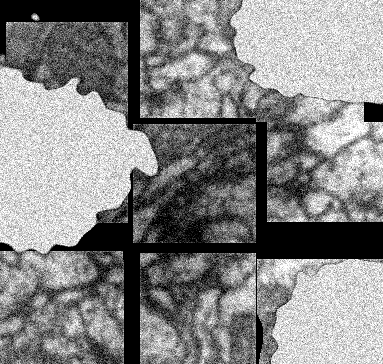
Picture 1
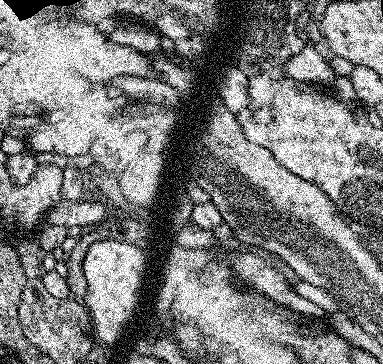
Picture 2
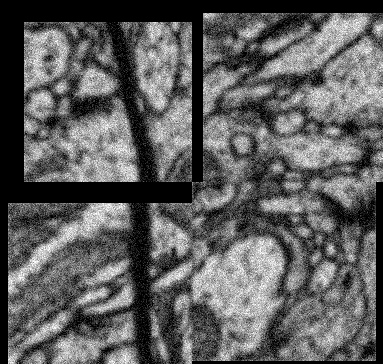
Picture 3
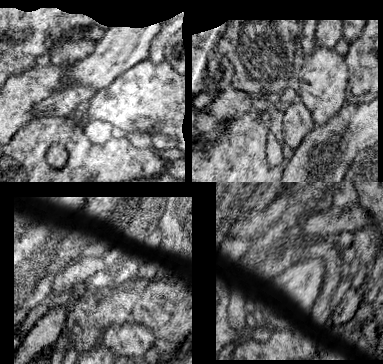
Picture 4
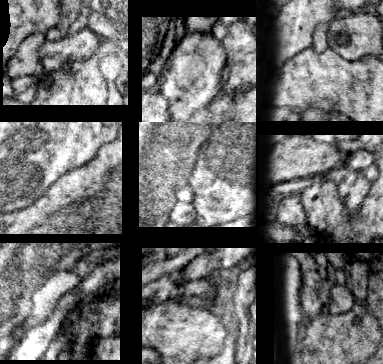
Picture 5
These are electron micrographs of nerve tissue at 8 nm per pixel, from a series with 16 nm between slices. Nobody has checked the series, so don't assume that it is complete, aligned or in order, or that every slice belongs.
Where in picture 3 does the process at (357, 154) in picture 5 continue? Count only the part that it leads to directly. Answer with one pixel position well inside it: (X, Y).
(382, 157)

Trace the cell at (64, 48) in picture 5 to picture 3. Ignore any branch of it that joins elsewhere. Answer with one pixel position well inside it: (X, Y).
(95, 85)

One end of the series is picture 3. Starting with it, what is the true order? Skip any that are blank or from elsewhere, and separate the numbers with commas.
3, 2, 4, 1, 5

